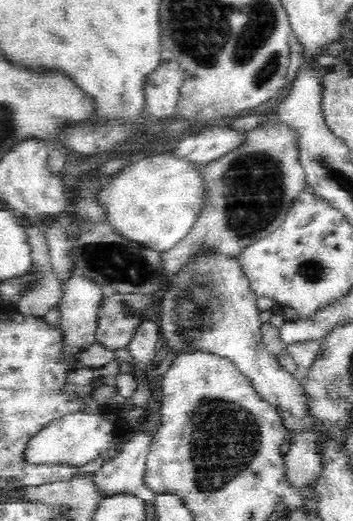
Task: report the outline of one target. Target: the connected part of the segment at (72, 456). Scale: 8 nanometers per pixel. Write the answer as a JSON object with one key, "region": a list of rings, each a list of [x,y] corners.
{"region":[[[117,407],[103,409],[99,414],[69,413],[49,421],[25,447],[24,460],[29,464],[68,464],[69,466],[85,466],[97,458],[115,458],[120,454],[117,447],[117,436],[122,433],[122,428],[113,427],[105,416],[116,411]]]}

